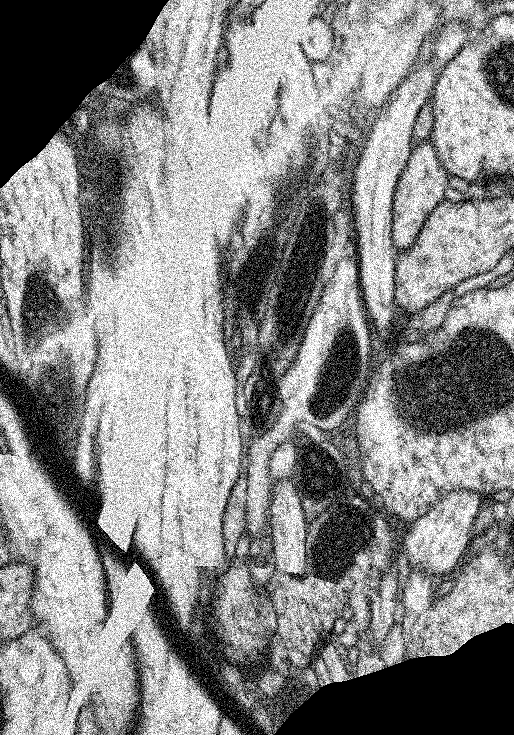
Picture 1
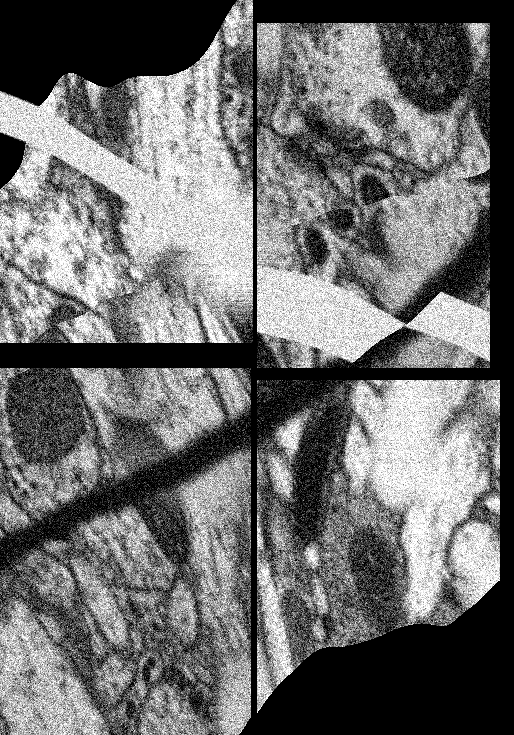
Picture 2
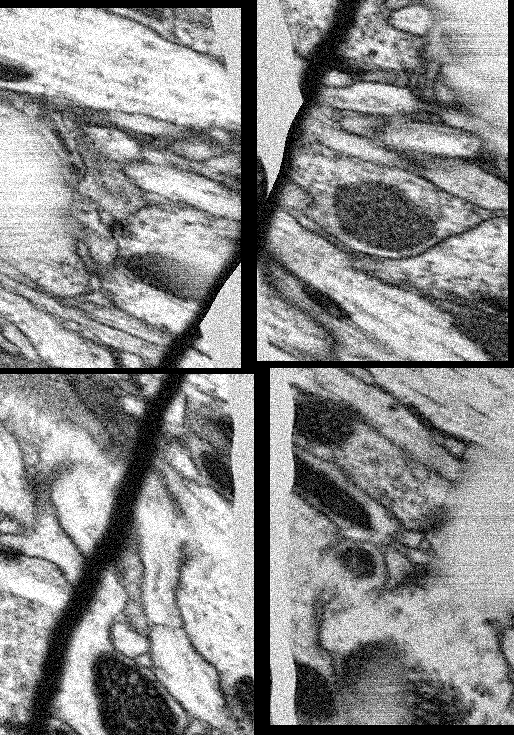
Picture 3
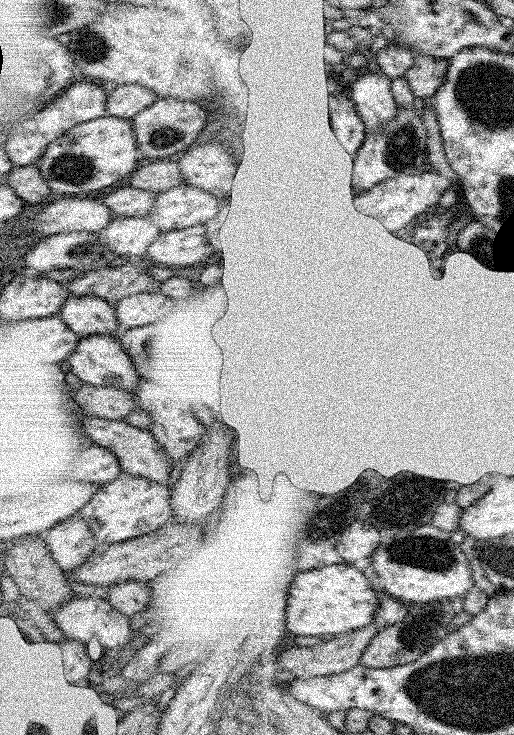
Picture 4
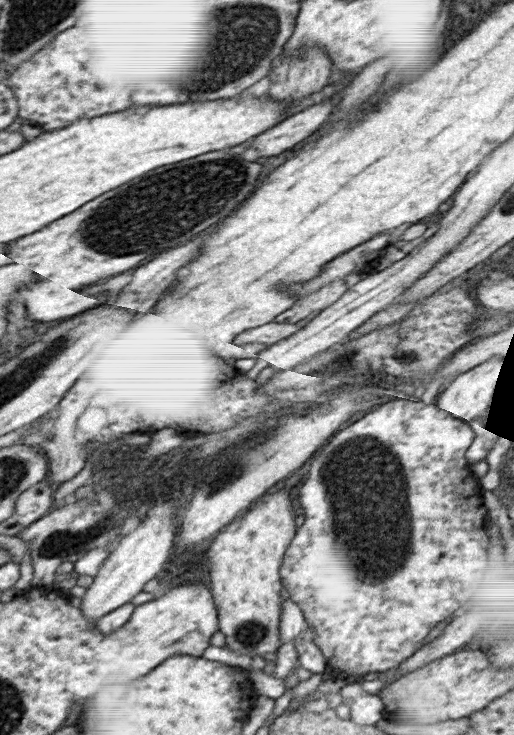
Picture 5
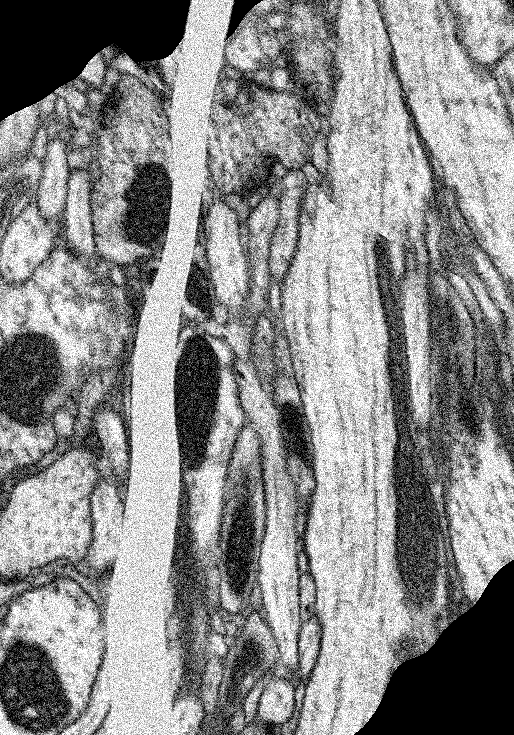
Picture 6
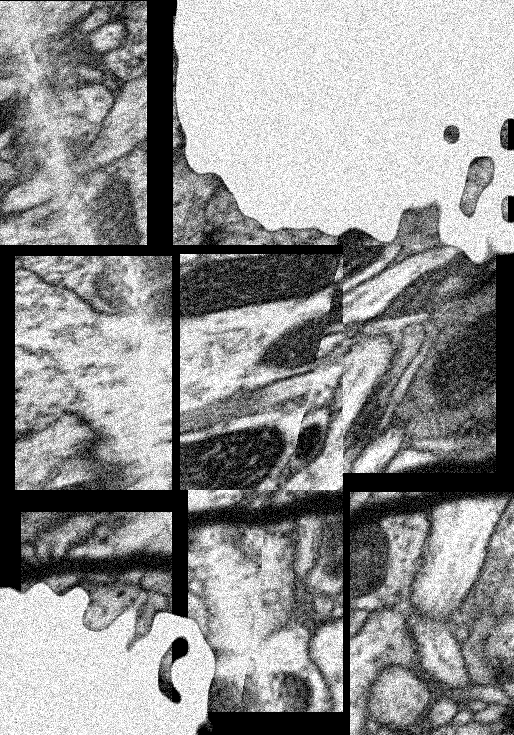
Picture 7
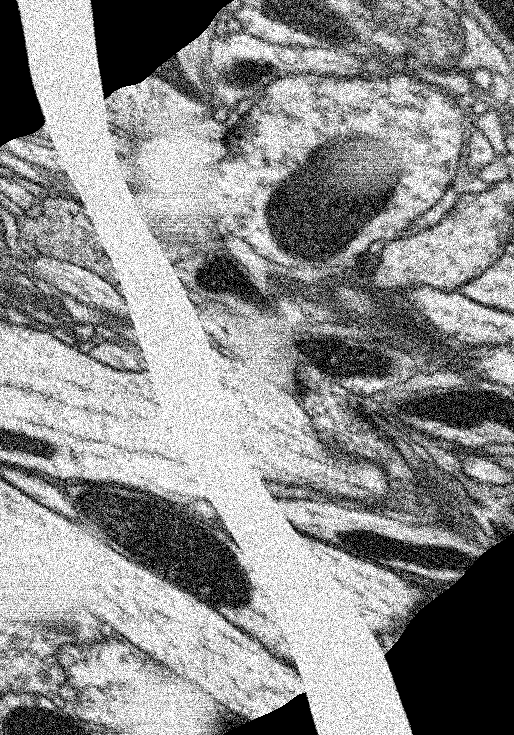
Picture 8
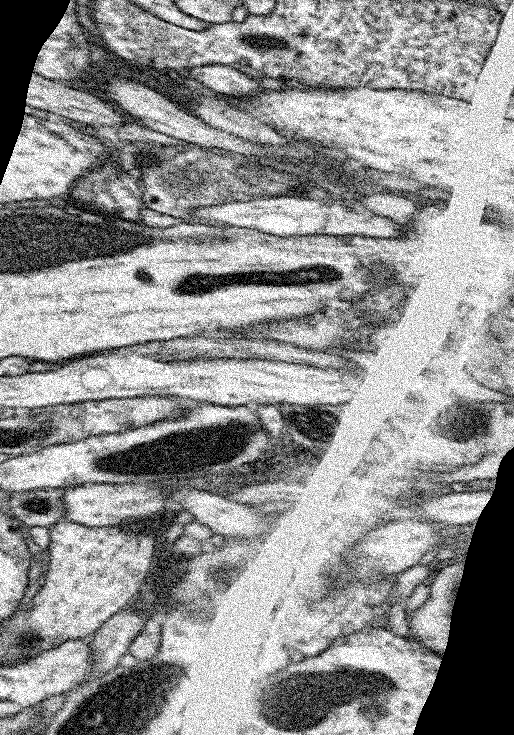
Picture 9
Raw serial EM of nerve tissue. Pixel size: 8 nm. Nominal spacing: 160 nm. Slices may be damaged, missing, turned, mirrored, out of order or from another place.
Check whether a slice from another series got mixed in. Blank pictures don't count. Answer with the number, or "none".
4

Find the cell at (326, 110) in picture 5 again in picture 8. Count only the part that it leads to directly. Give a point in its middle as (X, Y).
(48, 495)

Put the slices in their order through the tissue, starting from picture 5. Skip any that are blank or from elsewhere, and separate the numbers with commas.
5, 8, 1, 6, 9, 3, 2, 7

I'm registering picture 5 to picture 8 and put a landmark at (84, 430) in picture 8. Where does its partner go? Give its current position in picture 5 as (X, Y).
(288, 214)

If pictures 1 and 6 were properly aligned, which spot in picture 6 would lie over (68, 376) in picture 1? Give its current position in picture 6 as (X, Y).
(420, 365)

